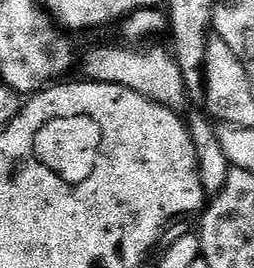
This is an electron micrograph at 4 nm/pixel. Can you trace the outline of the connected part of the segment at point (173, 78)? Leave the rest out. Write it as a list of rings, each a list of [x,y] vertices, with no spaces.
[[[151,42],[146,46],[127,46],[131,48],[122,48],[119,44],[111,44],[108,48],[95,48],[83,60],[83,72],[88,81],[96,84],[116,84],[117,86],[125,86],[129,90],[133,90],[137,94],[141,94],[145,98],[149,98],[153,102],[157,102],[161,106],[165,106],[169,110],[182,113],[183,107],[189,103],[187,95],[187,87],[185,86],[185,78],[181,78],[181,66],[177,66],[175,61],[175,53],[170,47],[162,48],[159,42]]]

